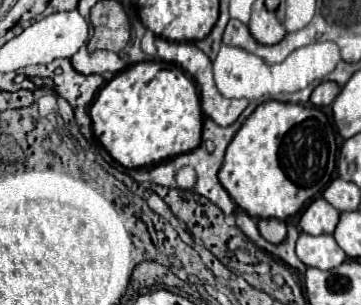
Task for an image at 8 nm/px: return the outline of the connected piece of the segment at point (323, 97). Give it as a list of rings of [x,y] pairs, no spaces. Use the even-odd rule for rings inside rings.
[[[325,81],[325,83],[317,85],[315,91],[311,93],[311,103],[315,107],[327,107],[335,101],[337,95],[339,95],[339,85],[335,85],[333,81]]]

